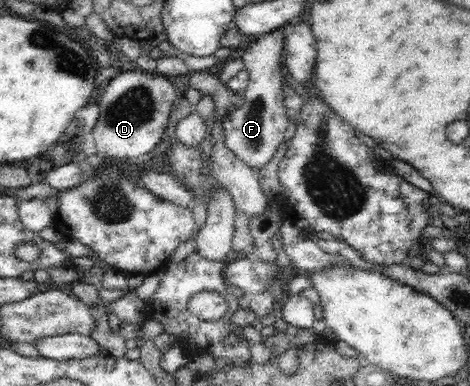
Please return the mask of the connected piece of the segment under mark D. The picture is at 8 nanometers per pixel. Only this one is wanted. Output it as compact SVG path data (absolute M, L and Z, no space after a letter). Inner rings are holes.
M120 71L107 84L98 106L100 115L94 128L95 154L103 159L139 162L163 138L169 124L177 90L170 79L147 71Z

